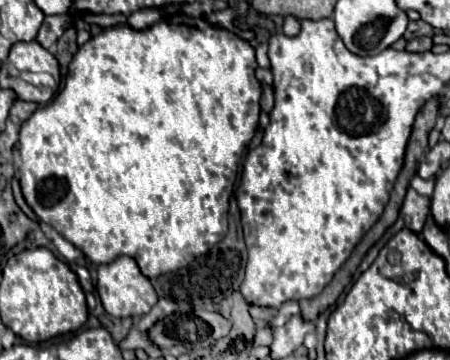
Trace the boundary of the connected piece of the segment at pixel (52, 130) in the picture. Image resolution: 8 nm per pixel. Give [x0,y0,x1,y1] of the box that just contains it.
[19,17,261,277]

